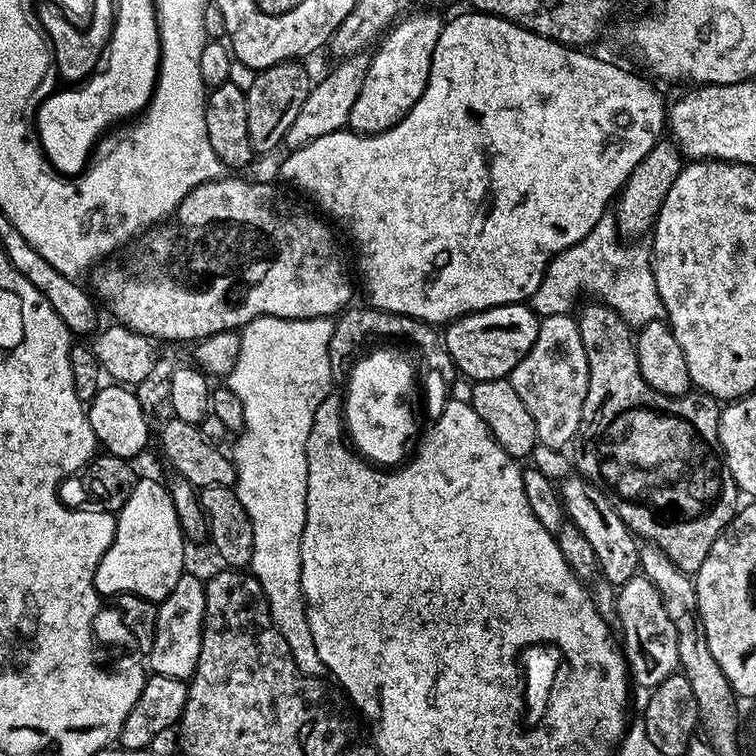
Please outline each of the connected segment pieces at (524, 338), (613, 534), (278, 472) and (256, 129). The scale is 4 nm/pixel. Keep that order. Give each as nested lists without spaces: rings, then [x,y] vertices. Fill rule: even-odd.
[[[527,303],[494,306],[459,316],[443,329],[442,343],[461,377],[469,376],[472,382],[502,380],[511,377],[514,366],[518,366],[530,346],[534,346],[540,321],[541,317]]]
[[[579,474],[565,476],[559,490],[567,519],[574,526],[578,526],[578,530],[586,534],[586,542],[594,546],[594,554],[600,563],[599,575],[613,586],[630,582],[630,578],[640,572],[641,545],[636,533],[628,529],[626,522],[622,522],[615,503],[600,488],[596,488]]]
[[[259,316],[256,320],[252,320],[249,324],[244,325],[239,333],[240,349],[238,350],[237,362],[234,363],[232,372],[226,376],[226,386],[230,390],[234,390],[234,394],[238,394],[238,398],[242,402],[242,410],[244,411],[244,426],[235,437],[235,440],[237,439],[236,445],[230,448],[230,455],[232,457],[232,465],[236,468],[236,483],[234,487],[238,494],[238,502],[242,502],[242,506],[246,506],[246,514],[250,514],[250,522],[254,526],[254,554],[252,555],[250,571],[252,575],[258,578],[258,582],[266,594],[268,613],[272,615],[274,626],[282,634],[282,638],[286,638],[286,646],[290,646],[290,654],[294,658],[294,662],[306,675],[319,676],[321,678],[327,677],[329,670],[322,662],[318,649],[314,647],[314,638],[310,634],[308,612],[304,608],[304,595],[302,594],[302,582],[300,581],[300,543],[302,542],[302,530],[305,528],[304,523],[306,522],[306,482],[308,481],[306,442],[310,438],[310,426],[314,426],[314,414],[318,410],[318,406],[322,406],[322,402],[326,397],[333,395],[334,392],[334,388],[332,388],[334,369],[330,366],[330,338],[332,337],[333,327],[333,321],[328,318],[287,320],[277,316]]]
[[[287,60],[269,68],[259,69],[252,80],[252,85],[247,85],[246,93],[246,126],[248,127],[249,142],[253,153],[272,152],[283,145],[286,130],[294,126],[294,118],[298,118],[298,110],[302,110],[302,102],[310,94],[314,80],[308,77],[308,72],[303,68],[303,63]]]

